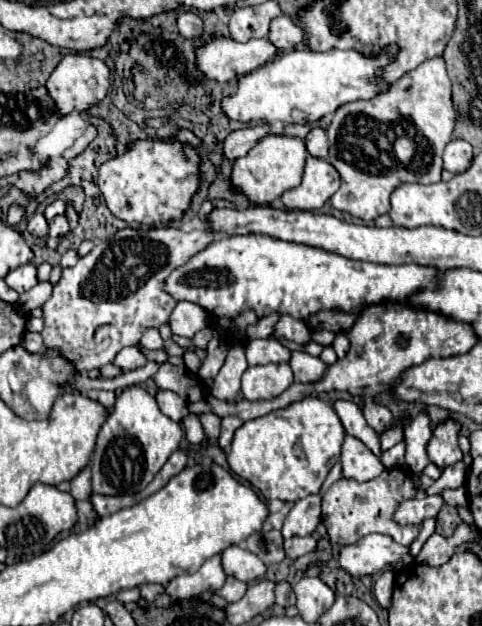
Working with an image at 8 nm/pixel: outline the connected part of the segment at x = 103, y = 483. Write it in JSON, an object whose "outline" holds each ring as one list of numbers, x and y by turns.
{"outline":[[128,387,124,389,122,395,116,397,114,409,106,423,102,425,96,441,96,449,90,461,92,469,92,491,102,493,102,495,124,495,124,493,138,493,142,491,164,467,164,463,170,459,170,455,180,447,180,441,184,437,184,431,180,423,168,419,160,409,156,399,146,393,142,387]]}

